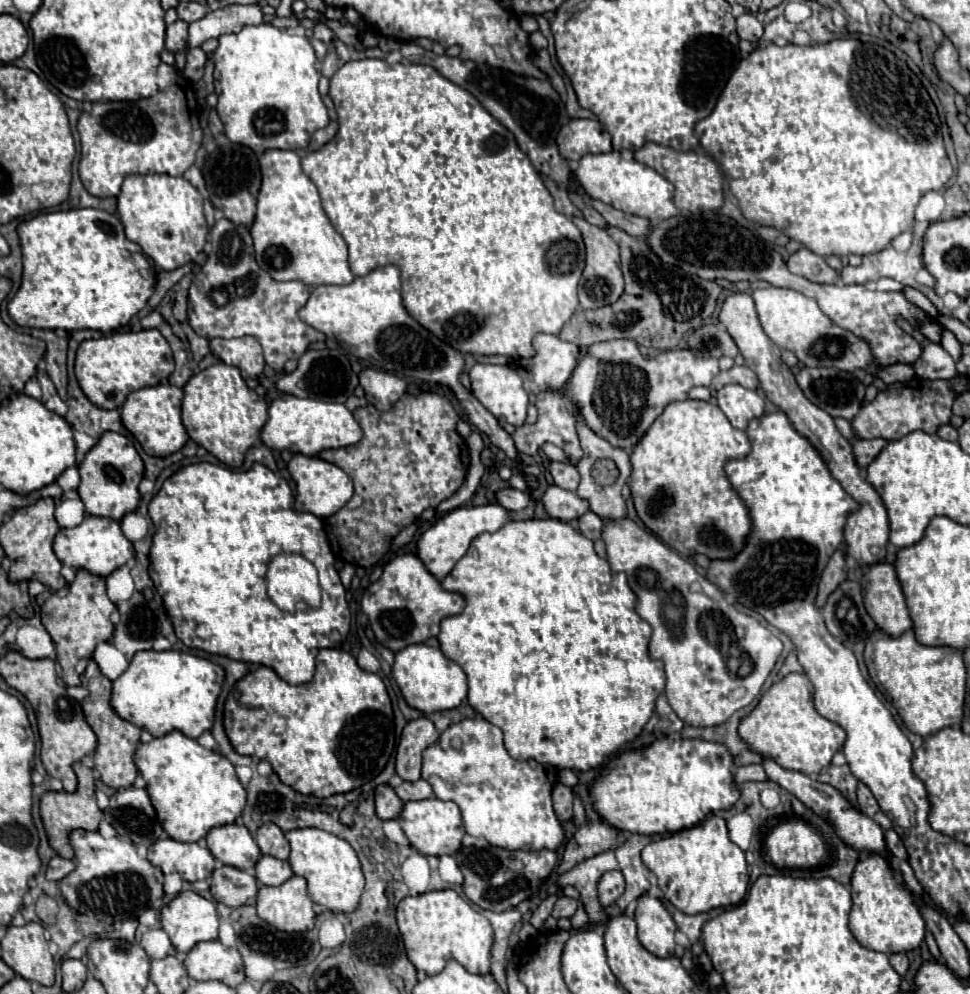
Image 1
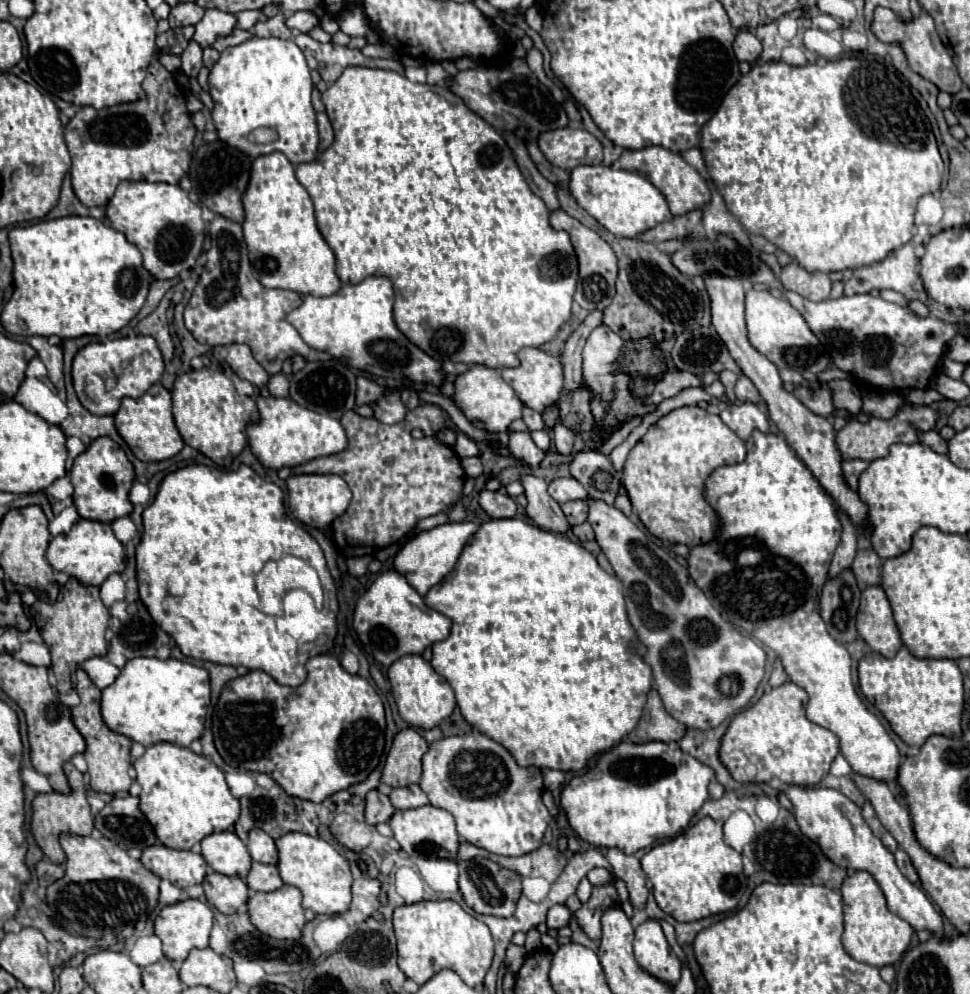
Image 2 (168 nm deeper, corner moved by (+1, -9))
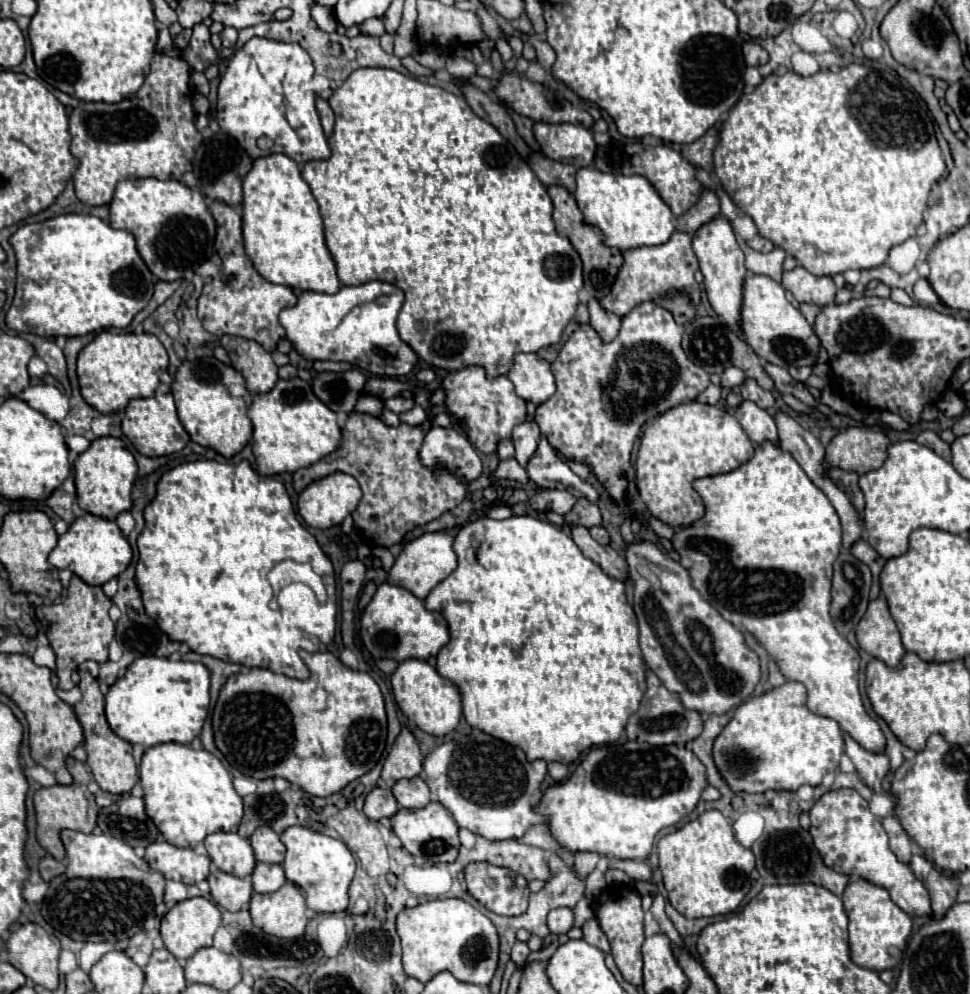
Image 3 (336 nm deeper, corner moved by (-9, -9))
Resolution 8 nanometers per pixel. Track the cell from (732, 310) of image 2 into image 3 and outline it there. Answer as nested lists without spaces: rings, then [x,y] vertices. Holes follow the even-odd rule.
[[[714,218],[708,224],[700,226],[694,234],[694,254],[700,260],[700,270],[704,274],[704,286],[708,300],[718,316],[724,318],[724,322],[740,332],[740,320],[742,320],[742,294],[744,294],[744,280],[746,280],[746,268],[744,268],[744,254],[734,238],[732,226],[726,218]]]

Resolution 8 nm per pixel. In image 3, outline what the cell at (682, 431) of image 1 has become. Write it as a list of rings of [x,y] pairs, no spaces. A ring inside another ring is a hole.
[[[684,402],[646,426],[636,460],[636,486],[650,514],[674,530],[704,518],[704,502],[692,482],[736,470],[754,456],[754,446],[738,420],[718,406]]]

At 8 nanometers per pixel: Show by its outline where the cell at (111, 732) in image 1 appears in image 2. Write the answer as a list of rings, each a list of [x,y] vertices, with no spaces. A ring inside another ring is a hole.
[[[78,668],[76,670],[76,692],[80,696],[80,704],[72,708],[72,722],[86,740],[86,750],[84,758],[88,762],[88,776],[90,776],[90,786],[94,792],[106,792],[106,794],[116,794],[116,792],[128,792],[132,778],[128,774],[130,770],[130,744],[132,740],[112,732],[102,716],[100,716],[100,690],[92,684],[88,674]]]

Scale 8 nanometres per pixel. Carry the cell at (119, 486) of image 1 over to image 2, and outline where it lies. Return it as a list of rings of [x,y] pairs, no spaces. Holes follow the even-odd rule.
[[[106,436],[92,440],[90,446],[84,450],[84,454],[80,454],[74,460],[70,470],[70,482],[74,486],[72,500],[82,518],[108,524],[132,512],[132,504],[128,502],[128,492],[134,482],[134,468],[126,458],[124,450]]]

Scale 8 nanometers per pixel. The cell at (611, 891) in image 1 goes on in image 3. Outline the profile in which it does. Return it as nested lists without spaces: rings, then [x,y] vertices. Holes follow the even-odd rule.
[[[596,918],[586,920],[586,924],[582,926],[582,930],[584,930],[584,940],[588,944],[592,944],[592,946],[598,946],[600,940],[604,938],[604,932],[602,932],[602,928],[600,928],[600,924],[598,924]]]

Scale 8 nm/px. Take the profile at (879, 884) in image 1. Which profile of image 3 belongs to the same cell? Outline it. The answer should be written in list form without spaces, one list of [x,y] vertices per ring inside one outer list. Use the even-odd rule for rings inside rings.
[[[858,878],[846,886],[846,890],[842,894],[842,902],[844,902],[846,914],[850,918],[848,930],[850,930],[852,960],[858,966],[872,968],[876,972],[892,970],[894,966],[898,966],[902,960],[902,954],[906,950],[908,938],[912,934],[912,918],[890,900],[888,890],[868,882],[864,878]]]

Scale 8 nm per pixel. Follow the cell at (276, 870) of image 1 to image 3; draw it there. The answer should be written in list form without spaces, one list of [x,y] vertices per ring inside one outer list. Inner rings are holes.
[[[258,862],[252,872],[252,884],[256,892],[276,892],[286,884],[284,868],[280,864],[264,864]]]

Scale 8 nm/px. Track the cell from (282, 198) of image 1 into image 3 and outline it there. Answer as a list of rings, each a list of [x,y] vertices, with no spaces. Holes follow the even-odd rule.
[[[270,154],[254,160],[250,174],[244,178],[244,202],[242,202],[242,234],[246,254],[254,262],[254,268],[272,284],[290,286],[294,290],[312,290],[324,294],[336,294],[340,280],[336,274],[336,262],[324,240],[324,224],[316,198],[310,186],[304,182],[298,164],[286,154]]]

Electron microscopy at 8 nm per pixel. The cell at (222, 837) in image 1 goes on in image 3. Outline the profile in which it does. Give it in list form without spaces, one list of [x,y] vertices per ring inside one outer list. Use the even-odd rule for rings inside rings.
[[[216,832],[216,834],[210,834],[204,840],[204,844],[206,844],[208,856],[222,872],[228,872],[228,874],[234,874],[240,878],[252,874],[252,870],[256,866],[254,850],[252,850],[250,842],[246,838],[242,838],[240,834]]]

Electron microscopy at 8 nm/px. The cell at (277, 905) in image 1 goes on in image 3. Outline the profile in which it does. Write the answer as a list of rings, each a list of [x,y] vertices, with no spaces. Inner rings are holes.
[[[290,882],[272,894],[252,894],[250,914],[254,926],[276,938],[302,936],[308,924],[306,898]]]

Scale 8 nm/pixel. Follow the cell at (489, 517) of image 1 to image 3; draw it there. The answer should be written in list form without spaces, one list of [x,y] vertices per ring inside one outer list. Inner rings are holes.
[[[432,532],[432,534],[422,534],[420,538],[410,540],[400,556],[396,558],[392,570],[390,570],[390,582],[396,586],[402,586],[410,590],[418,598],[426,598],[430,590],[442,582],[446,576],[450,576],[458,566],[458,556],[454,552],[454,536],[448,532]]]

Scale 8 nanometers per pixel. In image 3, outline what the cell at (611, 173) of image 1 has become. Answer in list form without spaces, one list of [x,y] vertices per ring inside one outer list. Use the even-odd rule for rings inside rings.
[[[580,168],[576,174],[576,202],[586,222],[598,226],[604,232],[606,244],[620,250],[662,244],[672,236],[678,224],[678,218],[660,198],[656,188],[638,174],[624,176],[600,172],[596,168]]]

